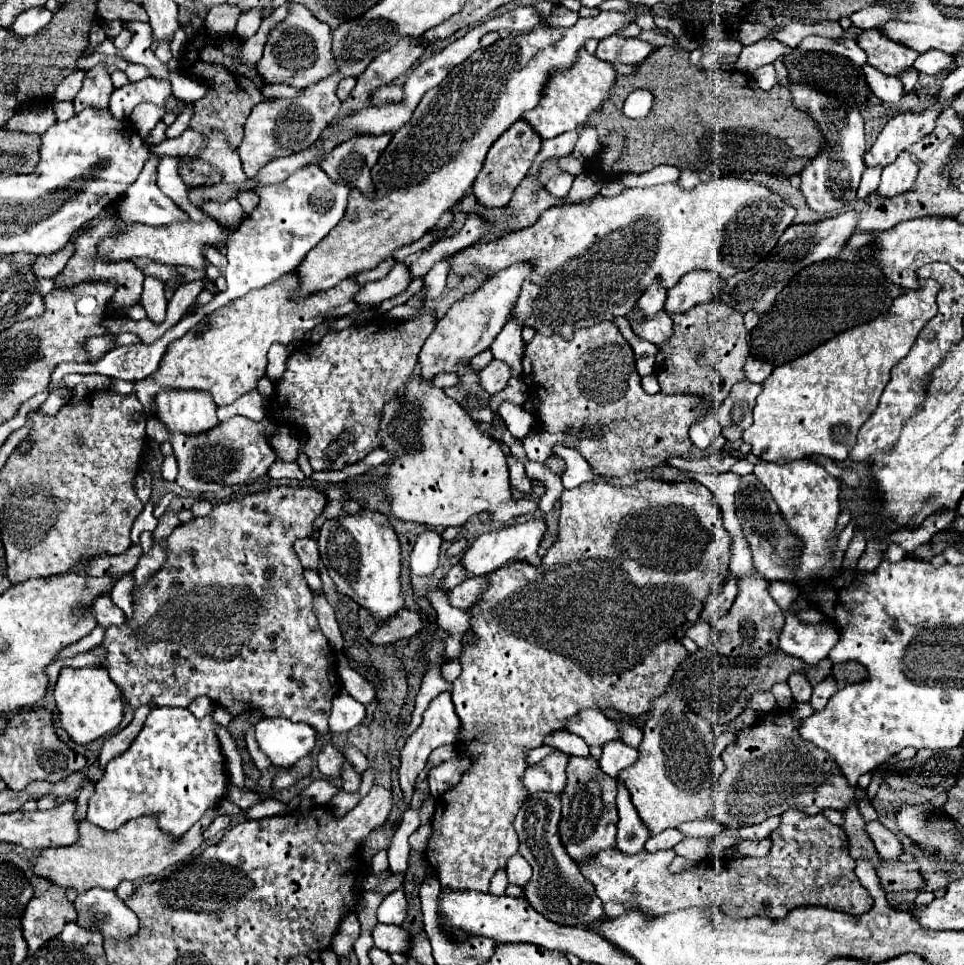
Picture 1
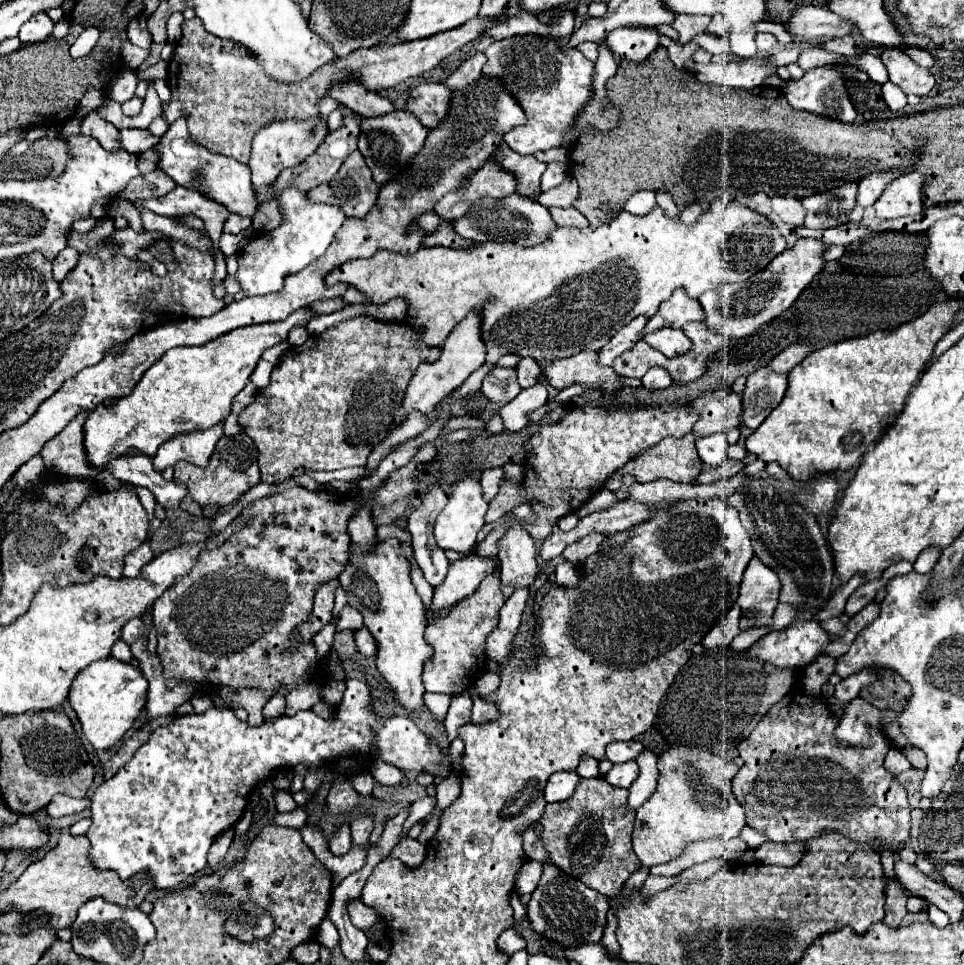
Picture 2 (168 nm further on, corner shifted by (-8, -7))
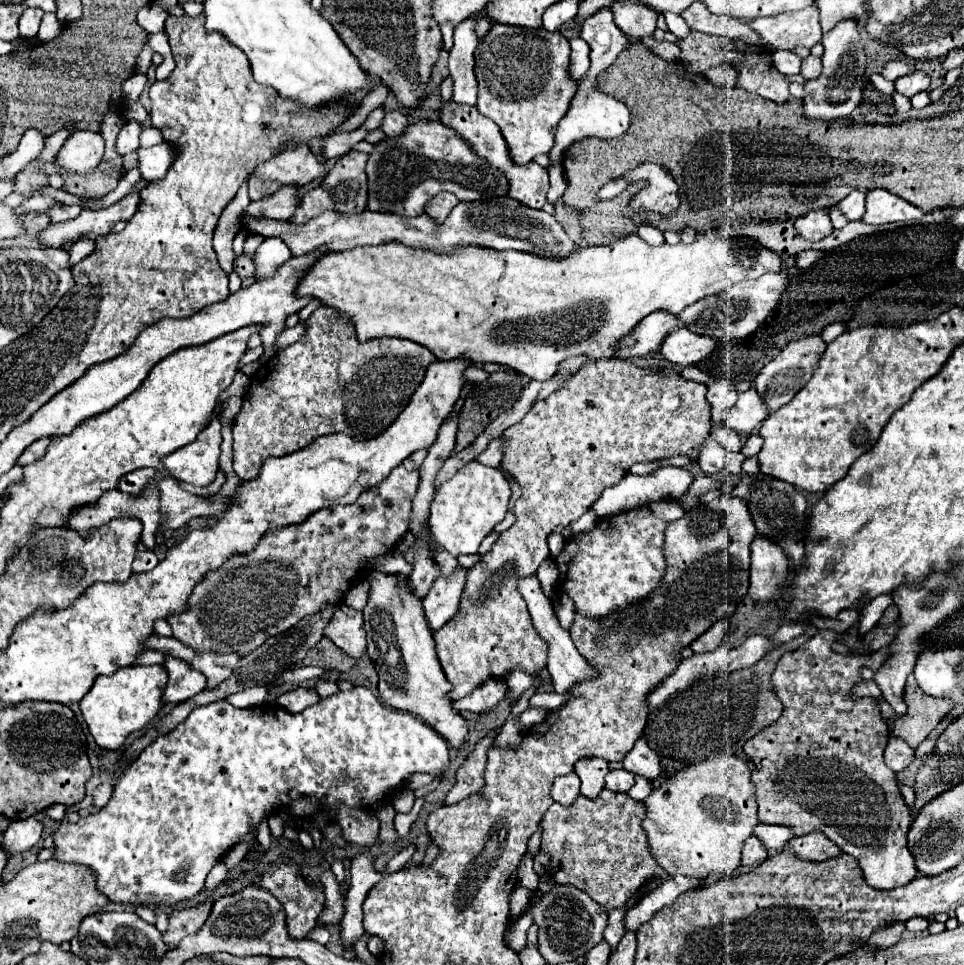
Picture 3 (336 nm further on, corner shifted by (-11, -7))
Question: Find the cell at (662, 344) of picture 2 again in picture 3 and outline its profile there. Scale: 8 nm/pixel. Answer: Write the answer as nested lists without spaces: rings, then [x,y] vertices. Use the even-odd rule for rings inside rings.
[[[676,328],[664,338],[660,354],[676,366],[692,366],[706,358],[714,346],[716,342],[708,336],[700,336],[688,328]]]

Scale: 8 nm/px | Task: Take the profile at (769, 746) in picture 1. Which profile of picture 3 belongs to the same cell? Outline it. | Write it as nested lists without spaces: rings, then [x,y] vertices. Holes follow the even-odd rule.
[[[820,630],[814,638],[810,638],[806,644],[802,644],[798,650],[794,652],[786,652],[780,660],[778,660],[778,666],[772,674],[772,686],[774,686],[774,692],[776,696],[780,698],[780,702],[784,704],[784,712],[782,716],[762,728],[754,738],[750,738],[746,744],[744,744],[744,752],[746,756],[756,764],[756,770],[752,772],[752,786],[754,786],[754,792],[756,792],[756,804],[758,804],[758,820],[762,824],[780,824],[780,826],[786,826],[792,830],[794,836],[802,836],[802,834],[810,834],[810,832],[822,832],[826,838],[830,838],[842,852],[854,856],[864,872],[864,878],[866,882],[872,886],[872,888],[880,888],[880,890],[888,890],[888,888],[898,888],[898,886],[904,886],[908,884],[910,880],[914,880],[918,876],[918,870],[916,870],[916,864],[914,864],[914,858],[908,850],[908,830],[912,826],[912,816],[910,816],[910,808],[908,804],[904,802],[902,794],[900,794],[900,788],[898,788],[898,782],[896,782],[896,774],[894,770],[890,770],[886,764],[884,764],[884,748],[888,744],[888,736],[890,736],[890,730],[888,730],[888,724],[880,718],[880,712],[874,704],[872,698],[858,698],[858,700],[850,700],[848,694],[850,694],[850,688],[860,682],[860,668],[864,664],[874,664],[876,662],[876,656],[842,656],[838,652],[834,652],[832,644],[838,644],[840,642],[840,634],[834,632],[834,630]]]

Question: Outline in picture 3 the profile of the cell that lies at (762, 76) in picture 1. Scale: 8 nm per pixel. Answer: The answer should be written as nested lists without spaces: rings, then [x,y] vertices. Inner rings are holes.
[[[776,50],[772,54],[772,58],[774,58],[774,66],[778,72],[782,72],[786,76],[796,76],[800,72],[800,56],[796,56],[794,52]]]

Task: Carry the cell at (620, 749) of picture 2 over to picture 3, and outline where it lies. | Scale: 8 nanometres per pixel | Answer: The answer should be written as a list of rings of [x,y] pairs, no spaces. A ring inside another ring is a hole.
[[[640,738],[634,748],[624,756],[622,760],[624,768],[640,774],[640,776],[648,776],[648,780],[654,780],[660,774],[660,758],[658,754],[646,744],[644,738]]]

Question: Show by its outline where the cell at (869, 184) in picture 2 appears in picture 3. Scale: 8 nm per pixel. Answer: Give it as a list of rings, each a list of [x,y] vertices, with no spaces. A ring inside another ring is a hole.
[[[854,190],[838,206],[848,220],[860,220],[864,216],[864,208],[866,208],[866,192]]]

